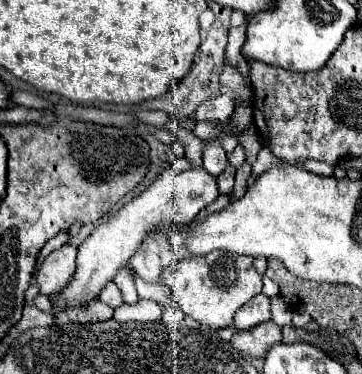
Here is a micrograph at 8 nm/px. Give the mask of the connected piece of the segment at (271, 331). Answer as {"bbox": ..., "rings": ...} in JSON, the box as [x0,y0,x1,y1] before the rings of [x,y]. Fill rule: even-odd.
{"bbox":[232,321,282,357],"rings":[[[268,321],[264,325],[256,325],[252,329],[236,331],[232,337],[232,347],[238,353],[250,355],[250,357],[266,357],[268,349],[276,343],[280,343],[282,331],[274,321]]]}

